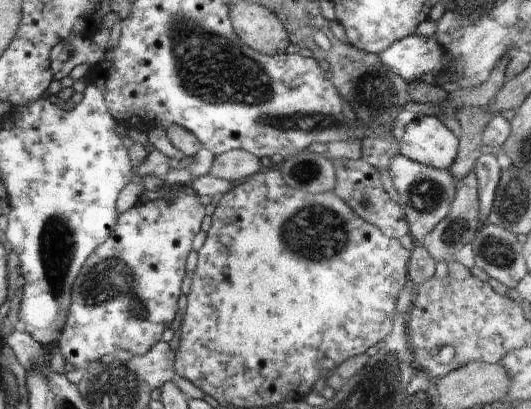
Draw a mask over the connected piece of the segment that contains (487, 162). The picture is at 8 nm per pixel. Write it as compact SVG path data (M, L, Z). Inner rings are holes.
M481 153L473 171L478 176L479 220L483 220L485 225L491 210L493 210L495 191L499 186L502 174L499 170L499 164L497 164L497 158L493 154Z

